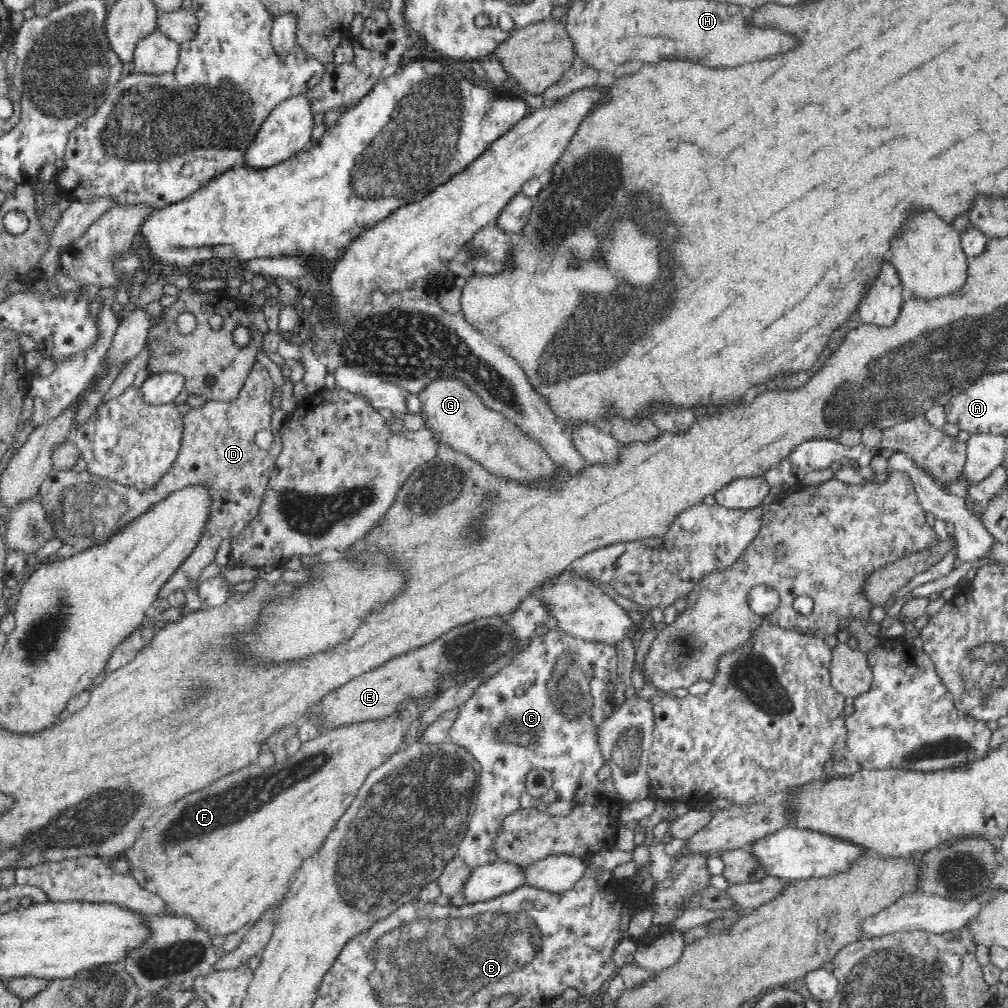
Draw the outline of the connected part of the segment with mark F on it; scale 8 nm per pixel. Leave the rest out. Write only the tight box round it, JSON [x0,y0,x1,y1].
[120,694,417,940]

